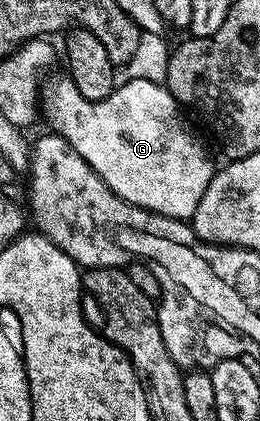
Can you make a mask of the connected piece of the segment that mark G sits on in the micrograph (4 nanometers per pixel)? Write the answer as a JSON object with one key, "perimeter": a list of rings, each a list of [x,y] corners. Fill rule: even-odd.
{"perimeter":[[[62,76],[47,83],[41,90],[41,112],[43,118],[49,122],[48,126],[54,133],[62,136],[63,139],[81,155],[83,159],[93,168],[95,172],[109,185],[110,190],[117,196],[121,196],[127,203],[133,203],[137,207],[145,207],[147,210],[153,211],[155,214],[165,215],[167,218],[177,218],[180,220],[190,219],[195,214],[197,204],[204,195],[205,188],[209,186],[215,171],[215,164],[212,164],[211,158],[204,146],[197,140],[196,136],[186,128],[181,113],[182,107],[176,101],[166,88],[166,85],[149,80],[141,80],[140,78],[131,78],[127,82],[116,85],[113,93],[103,101],[85,100],[81,92],[78,92],[76,85],[73,84],[69,76]]]}

